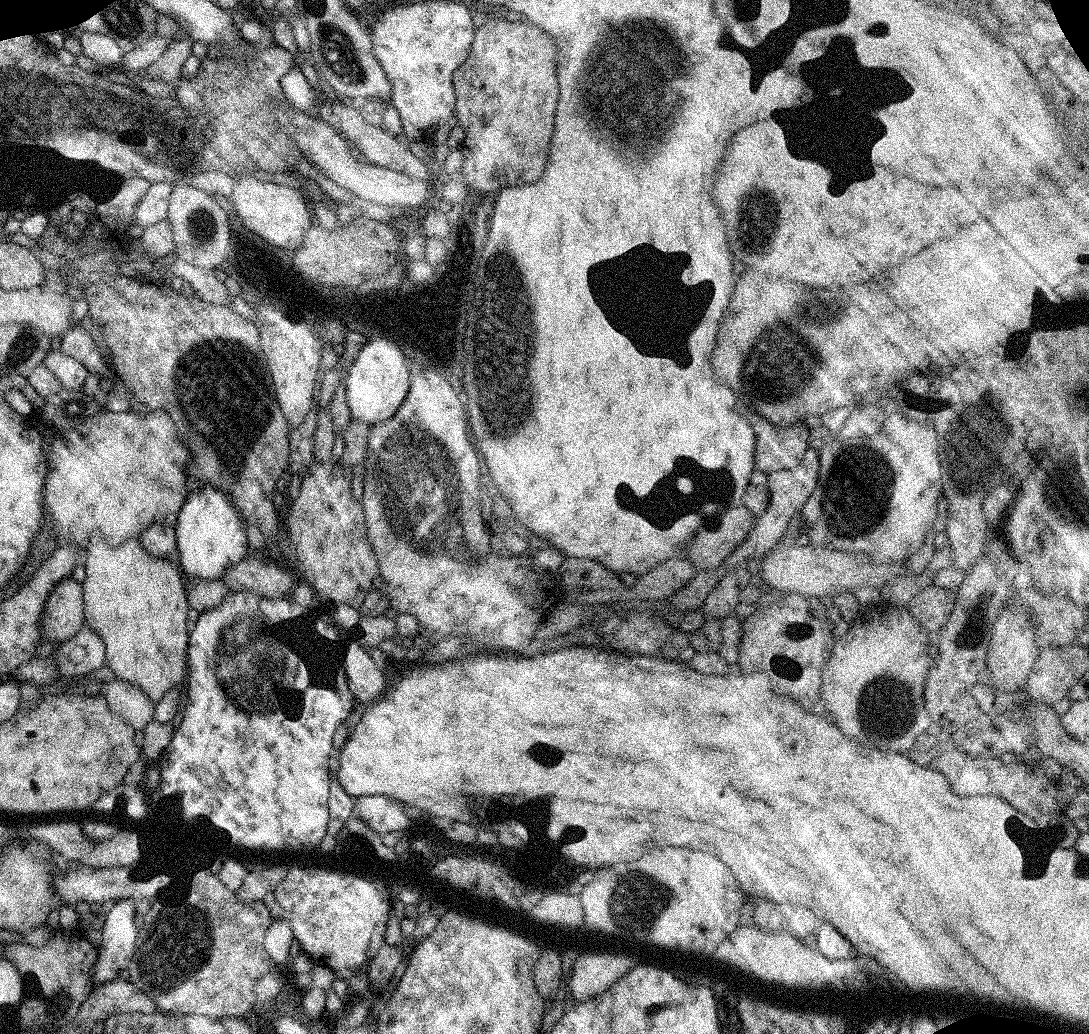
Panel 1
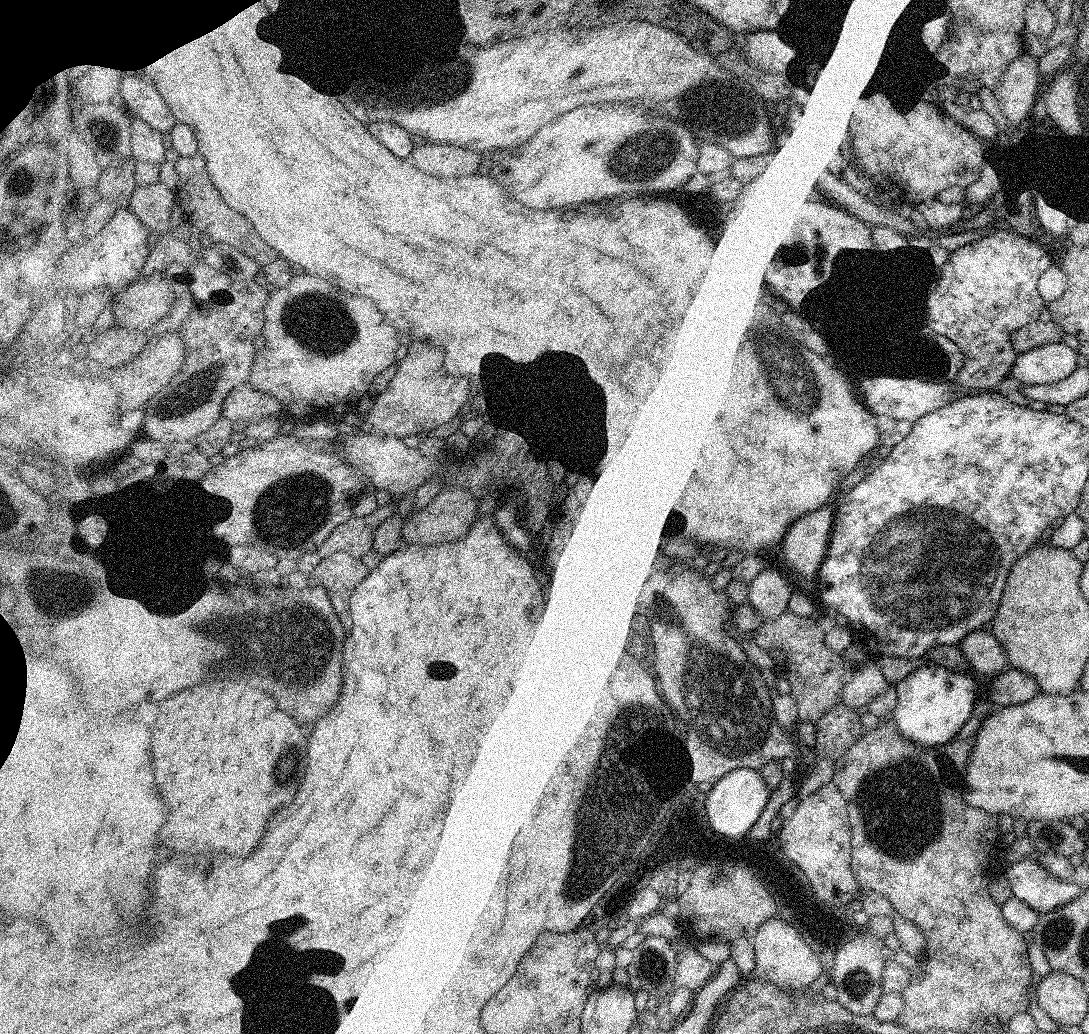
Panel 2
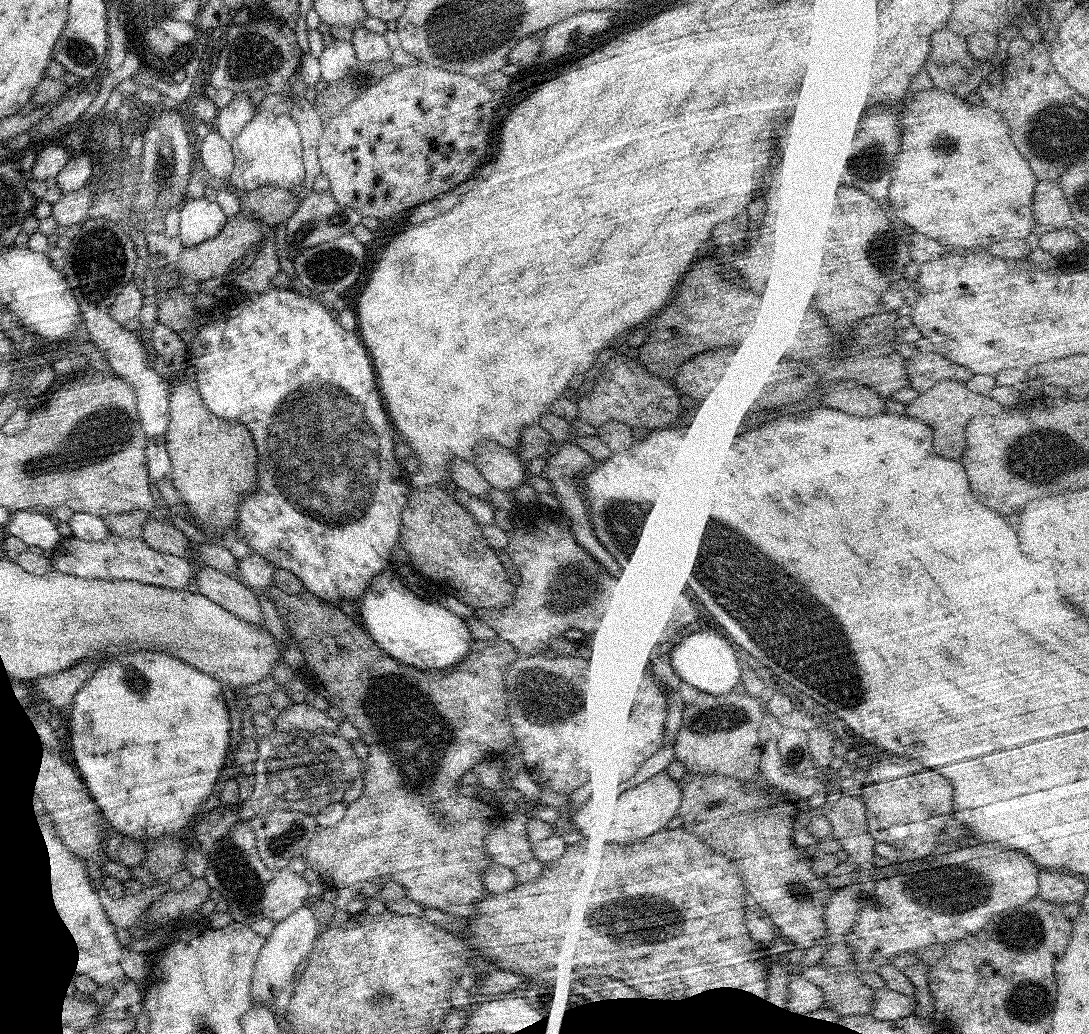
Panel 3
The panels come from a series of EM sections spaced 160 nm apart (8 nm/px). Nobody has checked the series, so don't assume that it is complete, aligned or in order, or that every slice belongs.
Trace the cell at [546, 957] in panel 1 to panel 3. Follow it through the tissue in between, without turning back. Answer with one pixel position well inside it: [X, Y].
[366, 46]

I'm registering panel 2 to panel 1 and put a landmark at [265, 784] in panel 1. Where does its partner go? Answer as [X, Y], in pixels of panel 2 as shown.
[978, 459]

